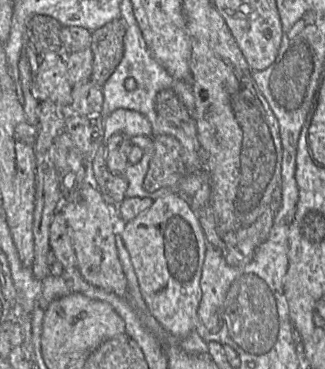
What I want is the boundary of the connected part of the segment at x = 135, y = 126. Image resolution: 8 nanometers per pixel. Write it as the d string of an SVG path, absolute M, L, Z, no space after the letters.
M119 108L104 117L104 142L117 133L128 137L136 135L152 137L152 125L144 114Z

